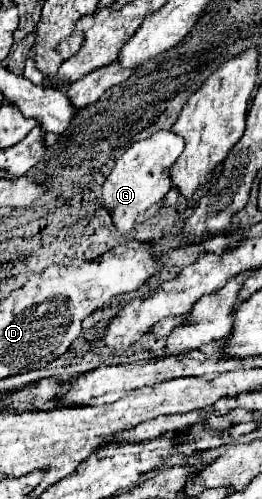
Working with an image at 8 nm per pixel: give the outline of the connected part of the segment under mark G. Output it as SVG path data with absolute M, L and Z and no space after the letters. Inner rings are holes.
M157 131L151 137L133 143L115 163L107 181L103 183L103 203L111 213L119 235L127 235L135 229L135 221L151 205L157 205L171 189L171 167L183 151L181 135L173 131Z

